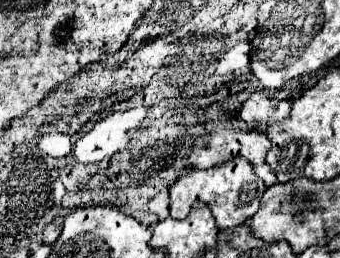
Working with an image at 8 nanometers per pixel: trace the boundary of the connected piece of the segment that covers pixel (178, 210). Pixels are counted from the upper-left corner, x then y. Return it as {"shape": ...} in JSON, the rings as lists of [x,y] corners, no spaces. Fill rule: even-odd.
{"shape":[[[236,157],[236,161],[228,161],[220,167],[194,169],[188,175],[180,177],[170,187],[170,217],[172,219],[186,219],[192,203],[202,201],[212,209],[218,229],[236,227],[236,225],[246,223],[258,211],[264,191],[266,191],[266,185],[254,173],[254,167],[250,165],[250,161],[244,157]]]}

